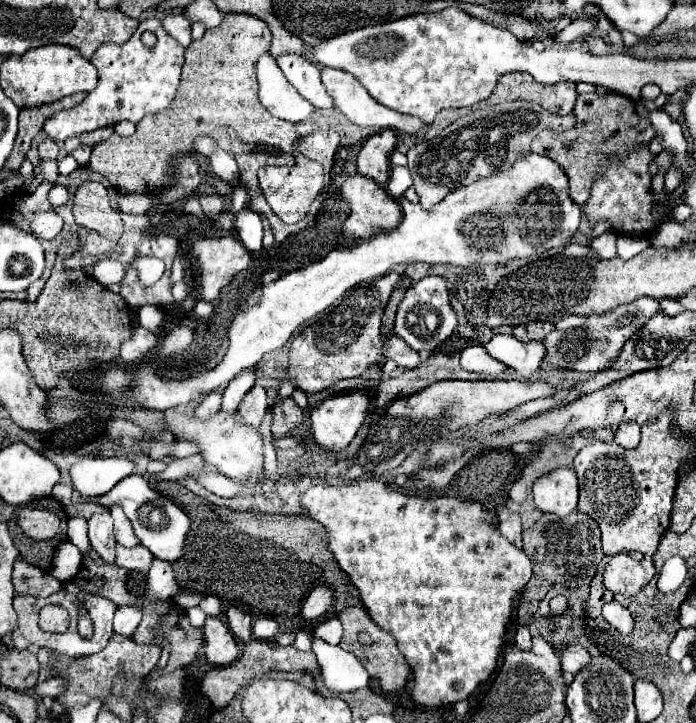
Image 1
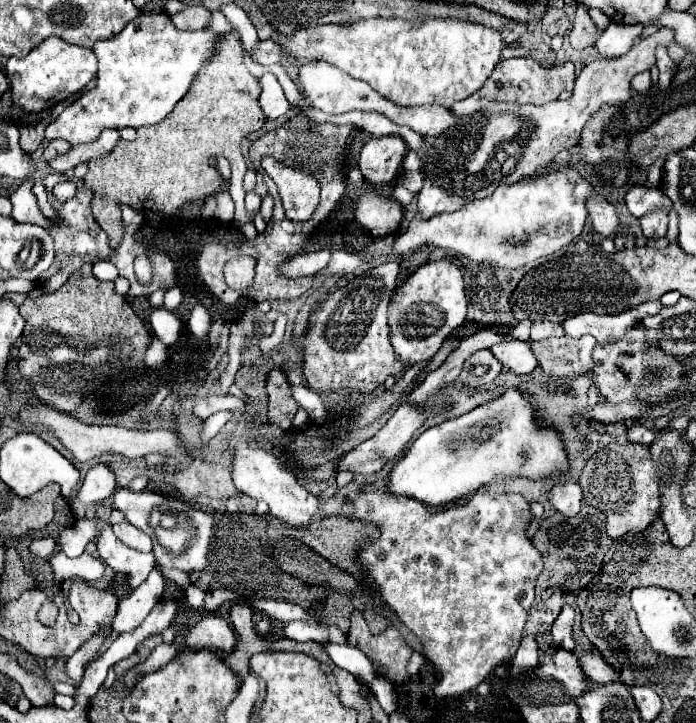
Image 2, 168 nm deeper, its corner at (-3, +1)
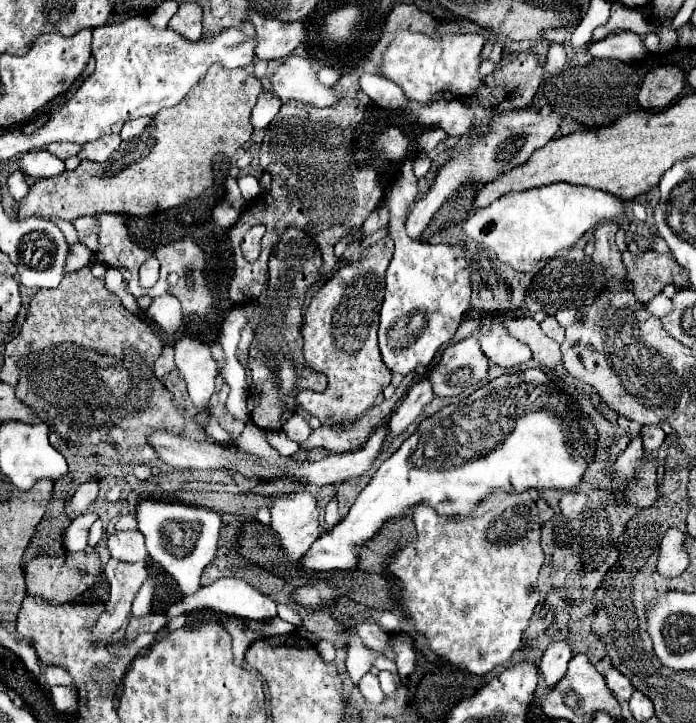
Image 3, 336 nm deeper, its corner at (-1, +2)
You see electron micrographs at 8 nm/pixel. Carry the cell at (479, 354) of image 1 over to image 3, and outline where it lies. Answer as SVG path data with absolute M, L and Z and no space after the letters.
M468 337L446 347L438 367L432 369L430 381L438 397L456 397L488 377L488 357L482 353L476 337Z

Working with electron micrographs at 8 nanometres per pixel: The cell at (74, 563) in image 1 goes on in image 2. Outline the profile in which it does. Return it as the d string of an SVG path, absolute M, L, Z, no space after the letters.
M80 518L74 526L60 532L60 548L66 556L76 558L96 538L96 534L100 534L98 518Z

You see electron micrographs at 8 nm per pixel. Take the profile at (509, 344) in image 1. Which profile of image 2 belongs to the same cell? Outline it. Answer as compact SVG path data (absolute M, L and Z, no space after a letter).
M504 342L504 344L492 346L490 350L500 364L508 366L514 374L520 374L520 376L530 374L538 364L530 346L524 342Z

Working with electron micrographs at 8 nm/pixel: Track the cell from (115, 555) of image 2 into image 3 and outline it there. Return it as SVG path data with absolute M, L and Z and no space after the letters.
M110 559L104 575L110 583L110 599L106 601L106 611L100 613L96 625L92 627L92 643L108 643L112 635L128 621L132 599L148 577L146 561L126 563Z

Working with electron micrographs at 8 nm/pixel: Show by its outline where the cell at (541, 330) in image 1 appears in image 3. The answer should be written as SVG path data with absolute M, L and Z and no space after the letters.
M548 315L548 317L540 323L540 327L542 327L542 331L544 331L550 339L556 339L558 343L564 341L564 329L558 325L558 321L556 321L554 317Z

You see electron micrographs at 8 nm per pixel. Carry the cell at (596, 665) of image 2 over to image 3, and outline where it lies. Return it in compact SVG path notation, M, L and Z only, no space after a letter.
M614 667L606 669L604 679L606 679L606 683L608 683L608 689L610 689L614 695L618 695L618 699L626 699L626 701L628 701L628 699L632 697L632 691L634 691L632 683L628 681L628 677L624 677L622 673L618 673Z

